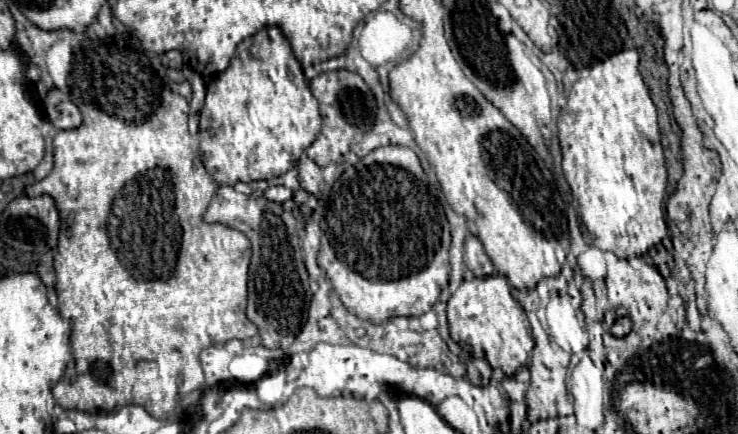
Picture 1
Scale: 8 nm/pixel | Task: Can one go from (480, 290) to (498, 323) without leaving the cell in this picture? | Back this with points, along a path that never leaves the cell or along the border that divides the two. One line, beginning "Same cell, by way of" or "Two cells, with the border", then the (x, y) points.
Same cell, by way of (492, 305)

